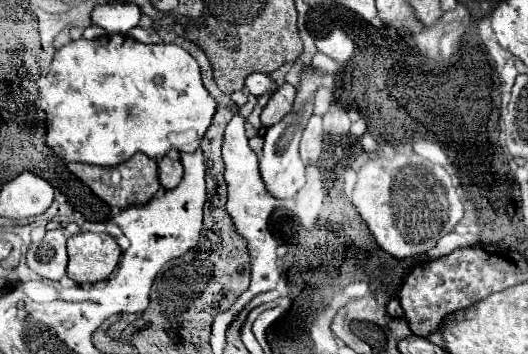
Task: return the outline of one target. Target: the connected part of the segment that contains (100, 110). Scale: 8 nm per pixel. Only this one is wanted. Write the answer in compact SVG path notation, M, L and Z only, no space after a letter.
M103 35L101 39L93 39L93 41L87 41L87 39L71 41L55 53L55 59L51 63L51 71L47 75L47 81L49 83L41 87L43 109L47 113L47 143L49 143L51 149L62 149L64 151L58 156L65 163L79 162L102 167L115 167L121 165L123 161L127 161L137 151L141 151L141 153L145 153L153 159L159 159L159 157L167 155L169 149L177 149L179 153L193 153L199 147L199 143L201 143L201 139L203 139L203 135L205 135L205 131L211 125L211 119L215 115L215 101L209 95L209 91L203 87L201 71L199 71L197 61L185 49L181 49L179 45L165 45L165 43L145 45L145 43L139 43L139 41L131 39L129 35Z

